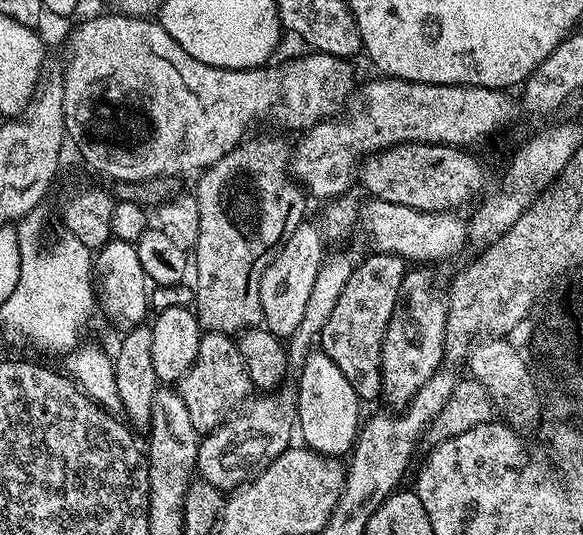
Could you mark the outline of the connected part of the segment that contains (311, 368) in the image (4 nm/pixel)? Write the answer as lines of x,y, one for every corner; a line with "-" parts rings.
319,348
308,351
298,374
300,374
300,386
295,387
296,421
299,437
300,434
304,437
303,445
318,454
347,455
362,425
362,417
360,418
362,400
354,392
350,380
342,376
342,368
338,368
338,364
334,364
334,360
330,360
330,356
326,356

